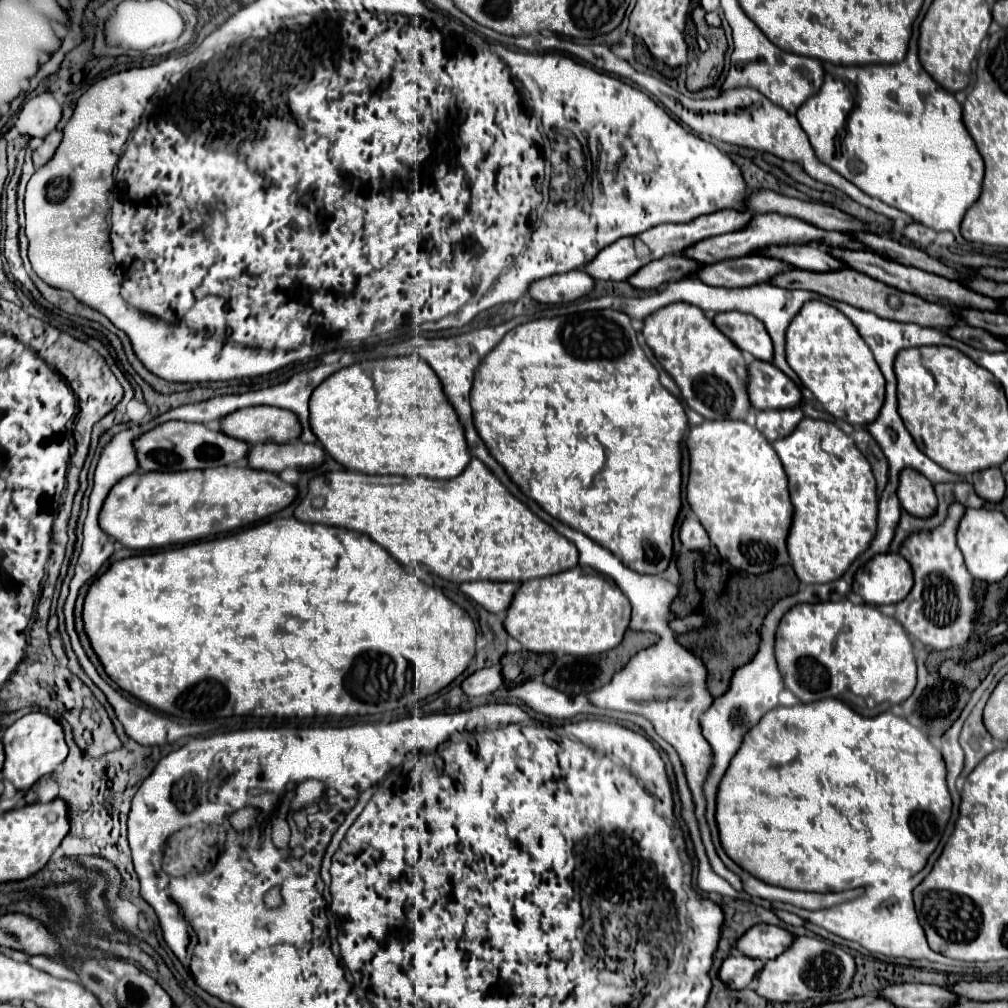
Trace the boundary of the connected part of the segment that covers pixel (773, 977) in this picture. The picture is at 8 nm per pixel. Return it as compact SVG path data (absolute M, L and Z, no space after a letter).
M796 936L796 942L780 954L780 958L768 960L762 964L760 974L756 974L754 992L766 1000L796 1000L804 1002L808 998L834 998L840 996L852 982L854 976L854 958L832 942L818 938Z

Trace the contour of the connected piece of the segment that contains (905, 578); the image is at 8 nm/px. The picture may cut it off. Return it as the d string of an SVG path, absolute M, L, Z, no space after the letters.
M876 554L872 560L868 560L868 564L864 564L856 574L854 574L854 582L852 582L852 592L860 594L862 600L866 604L896 604L900 600L906 598L906 594L910 592L914 580L912 580L912 570L910 564L900 556L900 554Z

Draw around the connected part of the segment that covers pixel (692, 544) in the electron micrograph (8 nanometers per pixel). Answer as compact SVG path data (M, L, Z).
M684 518L682 520L680 530L678 530L678 536L680 536L682 546L688 548L688 550L706 550L710 546L710 540L708 540L706 530L694 518Z

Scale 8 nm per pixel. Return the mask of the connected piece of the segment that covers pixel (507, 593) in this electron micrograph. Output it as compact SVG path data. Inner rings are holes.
M490 580L460 584L460 590L468 598L478 602L484 610L488 610L492 614L504 612L510 606L516 588L518 588L518 584L514 584L514 582L490 582Z

